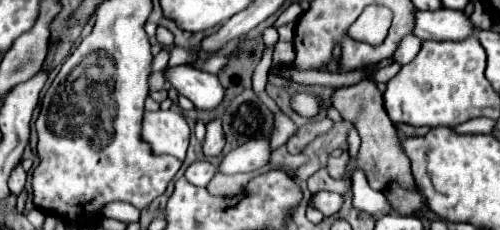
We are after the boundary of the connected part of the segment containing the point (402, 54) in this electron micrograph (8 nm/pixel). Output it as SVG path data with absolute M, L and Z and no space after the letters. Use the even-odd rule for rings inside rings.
M407 34L407 38L403 38L403 42L399 44L399 50L395 50L393 60L399 64L407 64L421 48L421 40L413 34Z

